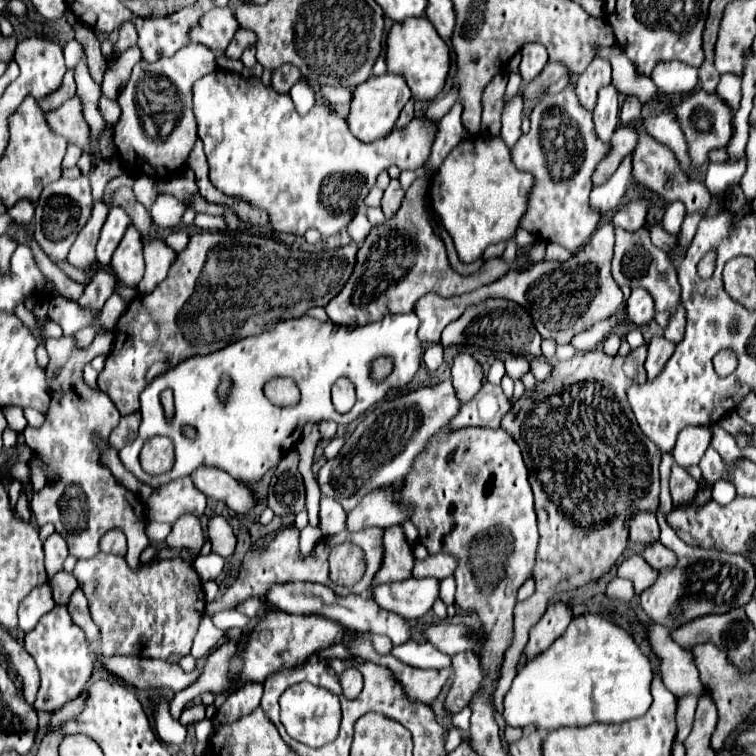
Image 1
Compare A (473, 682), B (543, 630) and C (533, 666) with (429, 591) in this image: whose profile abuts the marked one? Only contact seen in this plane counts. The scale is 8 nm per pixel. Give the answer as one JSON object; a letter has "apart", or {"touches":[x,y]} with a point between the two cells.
{"A":"apart","B":"apart","C":"apart"}

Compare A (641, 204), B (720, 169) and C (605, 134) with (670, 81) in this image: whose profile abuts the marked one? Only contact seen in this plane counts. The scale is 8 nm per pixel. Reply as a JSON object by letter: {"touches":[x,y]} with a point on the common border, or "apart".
{"A":"apart","B":"apart","C":"apart"}

